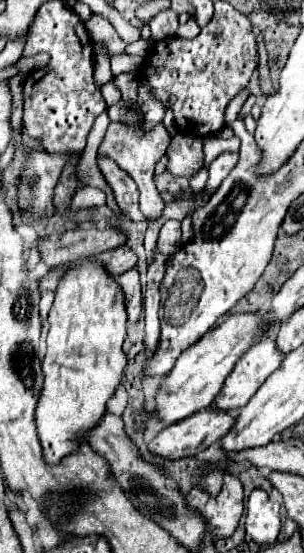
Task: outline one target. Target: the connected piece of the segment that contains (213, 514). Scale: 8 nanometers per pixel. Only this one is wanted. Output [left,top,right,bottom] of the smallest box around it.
[187,473,243,537]

